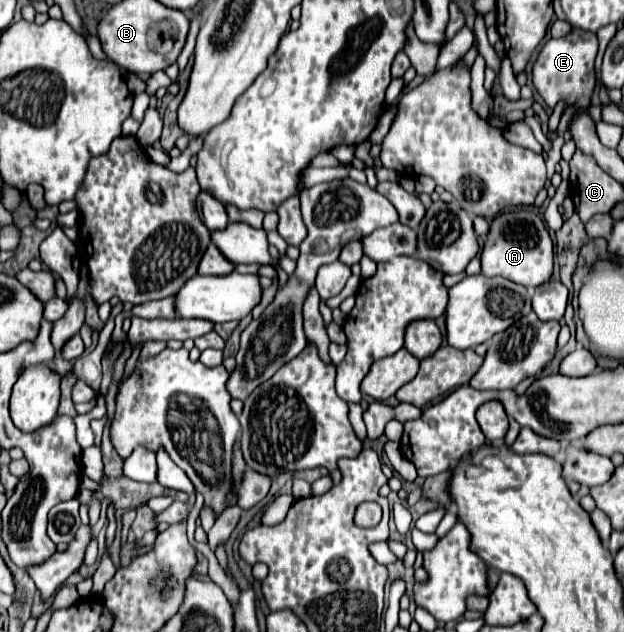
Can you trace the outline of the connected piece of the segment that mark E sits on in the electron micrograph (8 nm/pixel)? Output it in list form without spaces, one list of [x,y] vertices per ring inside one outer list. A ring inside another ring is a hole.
[[[573,29],[567,37],[549,39],[541,49],[537,61],[533,63],[533,83],[545,103],[555,107],[559,99],[565,99],[567,105],[577,103],[577,107],[587,107],[595,87],[595,57],[597,57],[597,37],[595,33],[585,33],[583,29]]]

